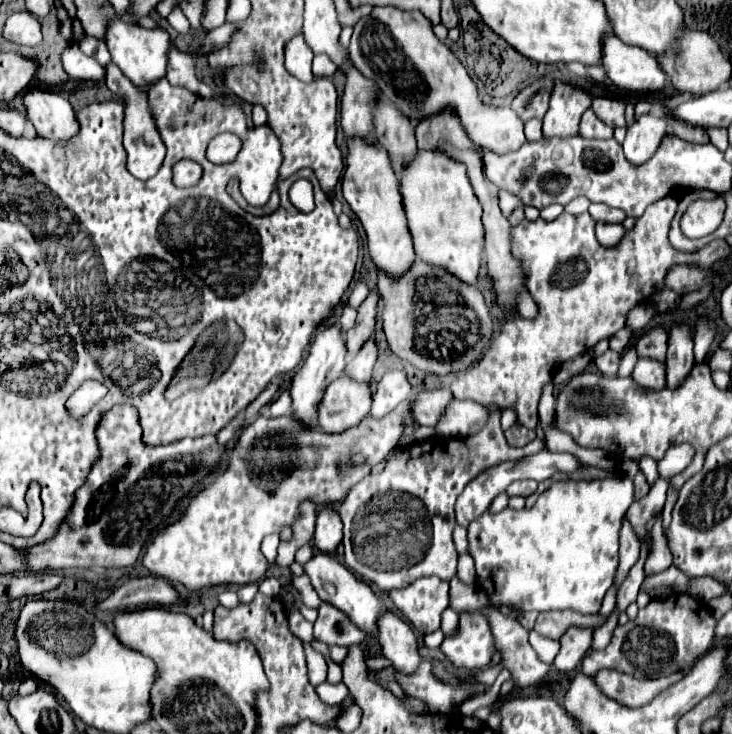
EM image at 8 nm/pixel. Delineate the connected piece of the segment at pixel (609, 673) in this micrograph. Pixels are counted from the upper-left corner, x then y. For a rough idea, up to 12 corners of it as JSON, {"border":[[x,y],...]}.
{"border":[[600,670],[594,684],[626,708],[646,706],[682,676],[638,680],[618,670]]}

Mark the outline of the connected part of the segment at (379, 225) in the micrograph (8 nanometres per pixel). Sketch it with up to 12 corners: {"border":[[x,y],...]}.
{"border":[[350,138],[342,194],[392,276],[416,256],[388,152]]}

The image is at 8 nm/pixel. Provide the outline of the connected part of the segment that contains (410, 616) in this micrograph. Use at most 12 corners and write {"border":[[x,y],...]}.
{"border":[[422,578],[388,594],[420,634],[440,628],[446,580]]}

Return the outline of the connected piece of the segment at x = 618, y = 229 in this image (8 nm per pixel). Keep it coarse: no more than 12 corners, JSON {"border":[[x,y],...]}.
{"border":[[596,222],[596,238],[614,246],[624,236],[620,224]]}

